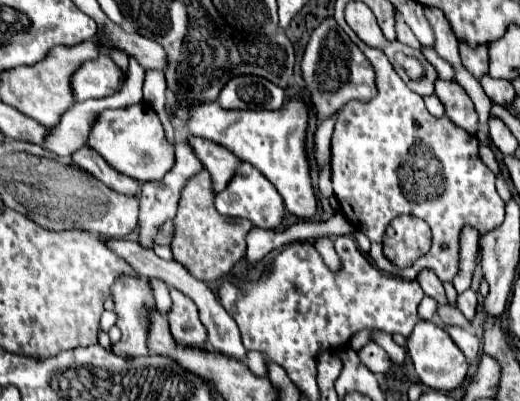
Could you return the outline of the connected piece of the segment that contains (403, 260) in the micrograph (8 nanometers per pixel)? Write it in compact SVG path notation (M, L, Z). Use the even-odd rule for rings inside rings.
M399 215L383 235L383 255L399 267L411 267L431 247L431 229L417 217Z

